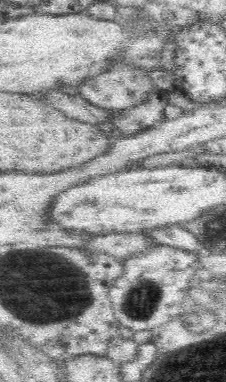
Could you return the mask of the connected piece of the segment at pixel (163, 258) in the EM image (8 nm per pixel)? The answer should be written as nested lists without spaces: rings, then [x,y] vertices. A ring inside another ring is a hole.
[[[155,245],[128,257],[123,264],[123,273],[111,287],[110,302],[115,317],[123,333],[137,336],[139,331],[147,331],[167,323],[173,315],[179,315],[187,300],[189,279],[199,269],[199,259],[195,253],[170,247]]]

